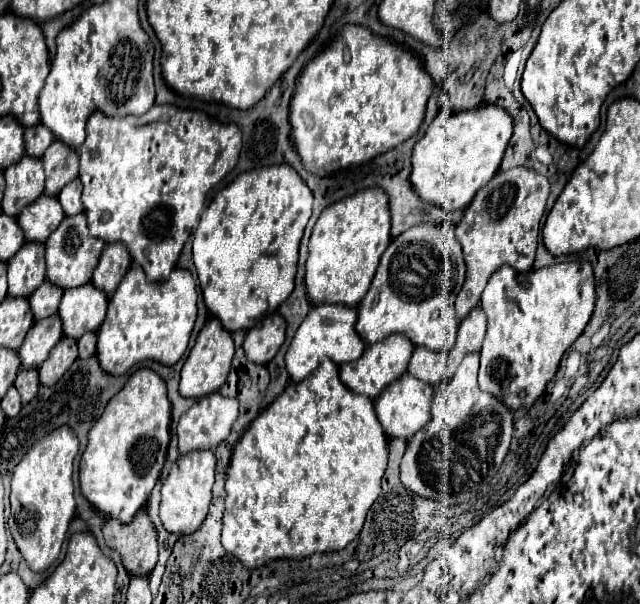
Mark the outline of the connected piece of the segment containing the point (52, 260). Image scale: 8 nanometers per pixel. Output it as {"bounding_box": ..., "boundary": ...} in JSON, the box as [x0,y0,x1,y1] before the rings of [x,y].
{"bounding_box":[44,214,104,290],"boundary":[[[78,214],[78,216],[66,216],[58,226],[58,230],[50,234],[44,246],[46,246],[46,278],[54,282],[58,288],[68,290],[88,284],[92,280],[92,272],[100,260],[104,242],[90,236],[86,216]]]}

